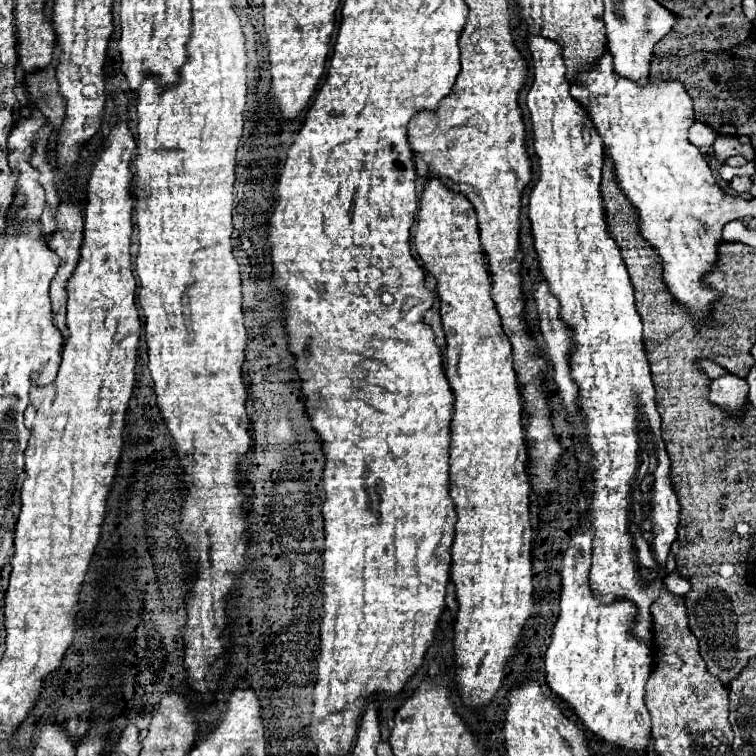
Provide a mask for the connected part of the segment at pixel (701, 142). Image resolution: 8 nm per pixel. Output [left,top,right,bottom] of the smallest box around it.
[688,121,716,147]

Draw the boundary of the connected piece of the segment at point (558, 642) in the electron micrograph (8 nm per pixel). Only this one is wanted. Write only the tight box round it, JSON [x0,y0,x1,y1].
[544,527,650,751]

